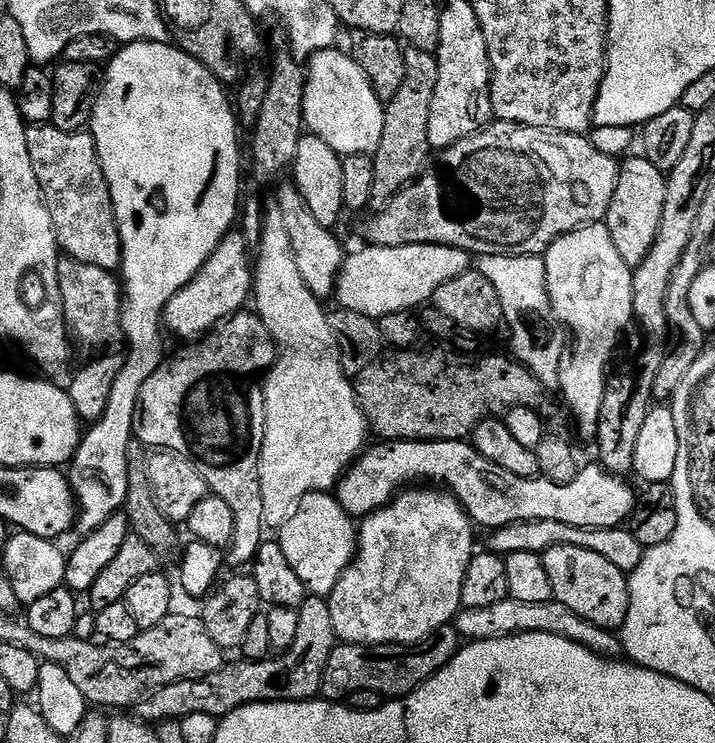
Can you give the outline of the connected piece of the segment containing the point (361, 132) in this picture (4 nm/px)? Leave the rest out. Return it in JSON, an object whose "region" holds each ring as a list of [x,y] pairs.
{"region":[[[333,46],[316,53],[306,64],[304,78],[304,126],[311,135],[322,138],[330,150],[337,152],[341,158],[362,154],[375,154],[382,142],[382,126],[384,125],[385,101],[380,100],[374,86],[360,68],[358,62],[347,51],[339,52]]]}

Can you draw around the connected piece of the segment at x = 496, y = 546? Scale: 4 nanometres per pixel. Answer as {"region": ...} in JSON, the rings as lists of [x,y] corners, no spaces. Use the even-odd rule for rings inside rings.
{"region":[[[518,522],[505,528],[497,528],[486,544],[487,551],[495,552],[497,556],[510,554],[534,554],[550,550],[550,546],[582,546],[582,550],[594,550],[594,554],[602,554],[609,562],[614,562],[618,570],[626,574],[632,573],[642,562],[646,549],[634,538],[634,534],[627,527],[618,528],[575,528],[566,526],[562,522]]]}

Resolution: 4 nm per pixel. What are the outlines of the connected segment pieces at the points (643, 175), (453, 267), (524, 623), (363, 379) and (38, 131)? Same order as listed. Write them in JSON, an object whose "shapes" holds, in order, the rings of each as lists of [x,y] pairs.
{"shapes":[[[[633,155],[620,164],[618,186],[610,202],[606,223],[609,234],[614,238],[614,246],[618,246],[618,254],[622,254],[622,260],[633,270],[639,269],[639,264],[651,257],[666,210],[667,189],[665,173],[660,172],[654,162],[644,159],[643,155]]],[[[411,244],[401,248],[377,248],[364,246],[361,252],[356,252],[345,259],[341,266],[339,276],[336,277],[335,299],[340,299],[339,307],[349,312],[366,314],[367,316],[389,316],[399,312],[412,312],[419,304],[424,304],[435,297],[438,286],[447,280],[453,280],[469,271],[474,260],[469,253],[460,248],[451,248],[441,244]]],[[[509,598],[482,610],[464,608],[457,612],[454,627],[458,630],[460,637],[468,642],[506,638],[527,632],[541,632],[542,634],[561,636],[570,642],[578,642],[600,656],[616,658],[622,652],[620,638],[615,631],[594,626],[594,622],[586,622],[586,618],[578,618],[578,614],[574,614],[574,610],[566,610],[566,606],[556,603],[555,600],[550,602],[518,602]]],[[[392,350],[382,354],[366,370],[354,377],[356,400],[368,423],[371,435],[385,440],[468,440],[483,420],[503,417],[512,408],[544,410],[549,393],[531,370],[519,360],[504,356],[484,356],[477,364],[463,364],[463,359],[447,360],[440,352]]],[[[52,123],[32,126],[26,134],[26,146],[30,150],[30,162],[34,162],[34,174],[44,195],[44,205],[50,210],[50,218],[56,231],[56,242],[63,255],[115,273],[122,262],[122,242],[116,215],[112,209],[110,186],[106,182],[106,174],[102,170],[102,162],[98,158],[98,150],[91,131],[67,132],[58,130]]]]}

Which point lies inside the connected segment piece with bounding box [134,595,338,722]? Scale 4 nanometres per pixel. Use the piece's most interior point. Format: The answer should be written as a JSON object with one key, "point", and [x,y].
{"point":[297,674]}

